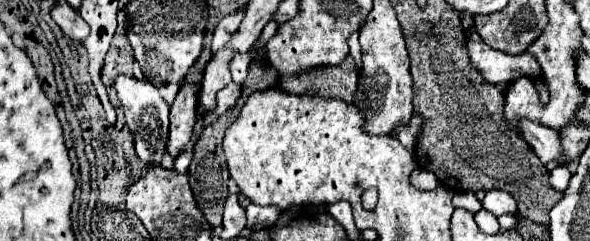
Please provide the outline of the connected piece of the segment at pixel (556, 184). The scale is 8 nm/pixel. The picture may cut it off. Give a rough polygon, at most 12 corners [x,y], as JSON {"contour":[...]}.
{"contour":[[555,168],[549,182],[565,192],[571,176],[569,168]]}

